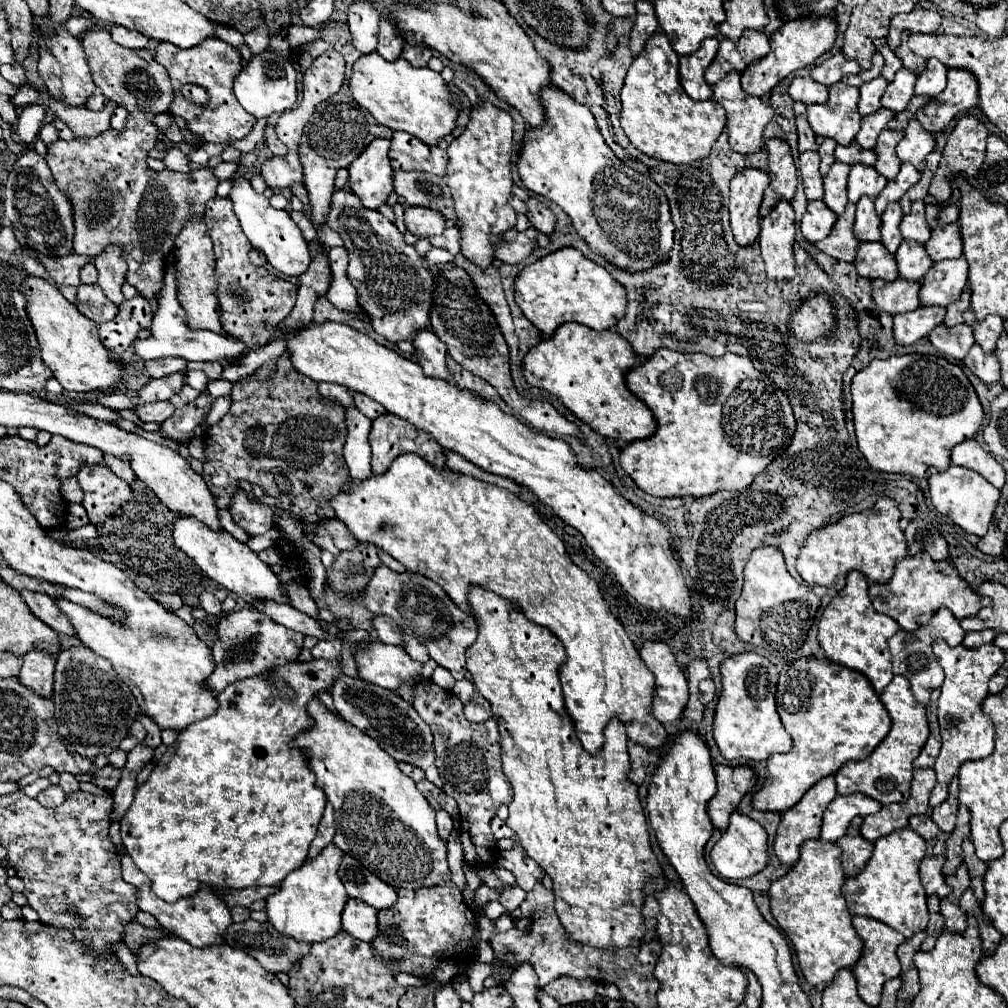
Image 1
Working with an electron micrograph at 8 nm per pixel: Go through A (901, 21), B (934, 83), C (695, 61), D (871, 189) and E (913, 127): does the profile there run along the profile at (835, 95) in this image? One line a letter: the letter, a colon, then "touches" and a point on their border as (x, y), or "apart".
A: apart
B: apart
C: apart
D: apart
E: apart

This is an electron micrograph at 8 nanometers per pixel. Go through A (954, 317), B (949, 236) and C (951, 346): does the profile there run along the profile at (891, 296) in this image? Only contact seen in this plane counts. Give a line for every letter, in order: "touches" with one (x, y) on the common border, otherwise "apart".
A: apart
B: apart
C: apart

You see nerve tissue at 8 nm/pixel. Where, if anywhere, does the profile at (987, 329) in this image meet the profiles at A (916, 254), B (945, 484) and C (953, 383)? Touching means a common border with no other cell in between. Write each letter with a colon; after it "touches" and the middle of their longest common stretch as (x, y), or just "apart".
A: apart
B: apart
C: apart

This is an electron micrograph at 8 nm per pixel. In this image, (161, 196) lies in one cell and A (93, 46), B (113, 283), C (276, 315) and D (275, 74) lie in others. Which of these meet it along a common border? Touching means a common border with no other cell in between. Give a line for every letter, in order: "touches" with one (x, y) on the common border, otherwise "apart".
A: touches (143, 111)
B: touches (119, 256)
C: touches (206, 206)
D: apart

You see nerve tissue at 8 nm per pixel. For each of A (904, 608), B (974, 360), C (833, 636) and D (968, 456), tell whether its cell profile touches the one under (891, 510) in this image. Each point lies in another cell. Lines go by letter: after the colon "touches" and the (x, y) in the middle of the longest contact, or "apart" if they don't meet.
A: touches (892, 574)
B: apart
C: touches (849, 573)
D: apart

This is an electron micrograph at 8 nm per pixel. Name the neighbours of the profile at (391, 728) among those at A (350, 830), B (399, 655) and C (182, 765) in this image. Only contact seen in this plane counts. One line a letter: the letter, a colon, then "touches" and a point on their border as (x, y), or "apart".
A: touches (370, 737)
B: touches (377, 685)
C: touches (335, 681)

